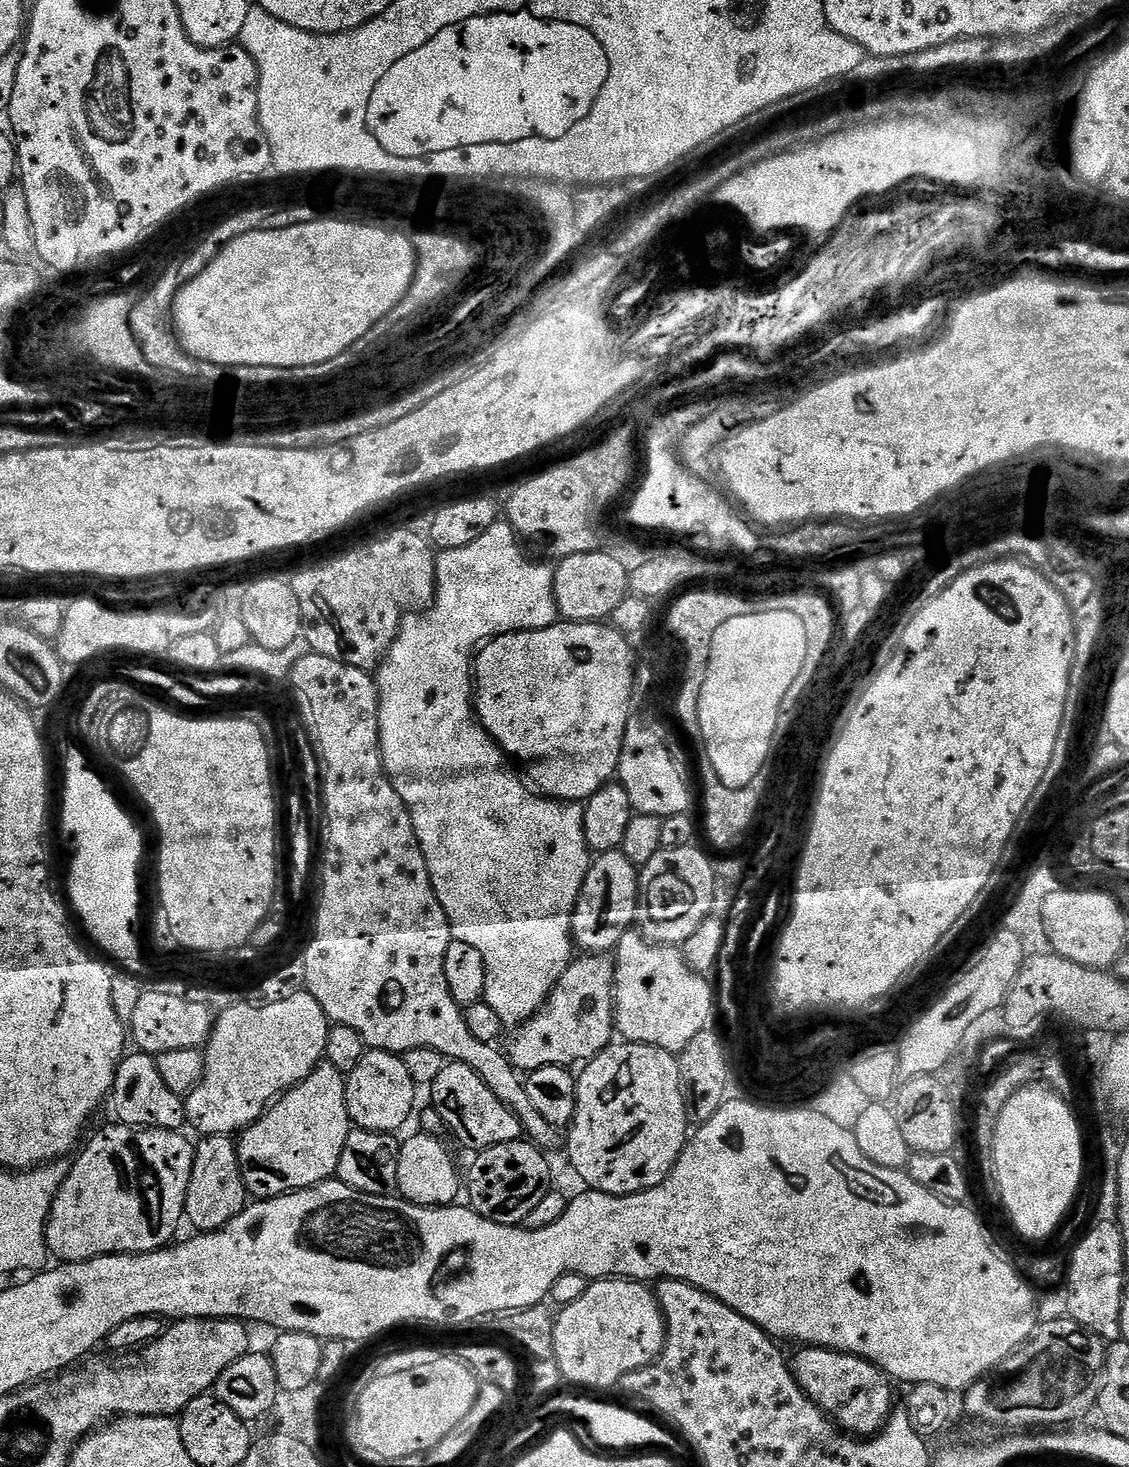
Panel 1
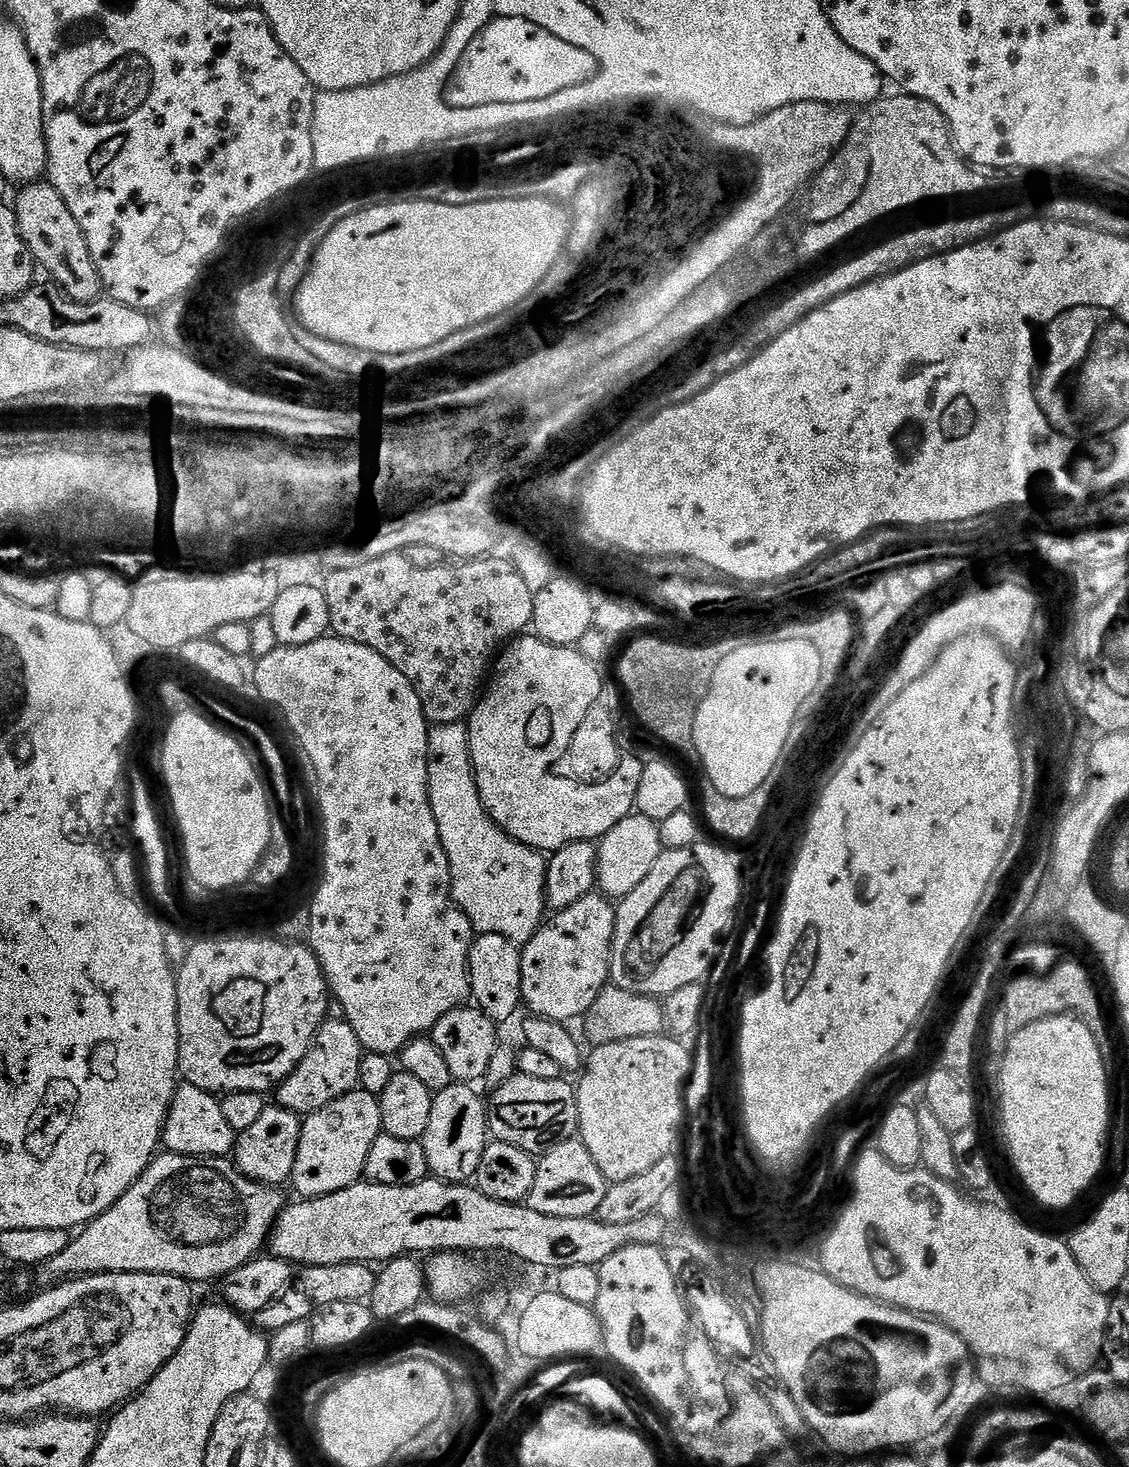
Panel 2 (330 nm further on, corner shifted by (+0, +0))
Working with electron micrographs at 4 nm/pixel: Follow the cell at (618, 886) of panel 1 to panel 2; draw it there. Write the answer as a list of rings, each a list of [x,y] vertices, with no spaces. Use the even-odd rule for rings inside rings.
[[[593,894],[555,913],[523,945],[522,1004],[533,1017],[579,1021],[610,980],[616,908],[603,894]]]

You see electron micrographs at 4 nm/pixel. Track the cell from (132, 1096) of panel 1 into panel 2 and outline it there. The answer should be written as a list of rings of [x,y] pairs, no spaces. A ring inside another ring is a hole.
[[[184,1082],[174,1094],[174,1102],[168,1110],[168,1121],[164,1124],[162,1144],[167,1151],[176,1152],[179,1156],[202,1156],[205,1158],[224,1158],[236,1147],[237,1133],[232,1131],[230,1122],[222,1115],[220,1100],[213,1093],[198,1090],[198,1086]]]

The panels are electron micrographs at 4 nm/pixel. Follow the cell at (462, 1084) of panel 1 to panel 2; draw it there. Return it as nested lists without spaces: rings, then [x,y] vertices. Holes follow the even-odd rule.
[[[514,1075],[486,1100],[488,1130],[497,1141],[512,1143],[522,1151],[543,1154],[577,1135],[578,1102],[575,1087],[561,1078],[545,1082],[542,1078]]]

